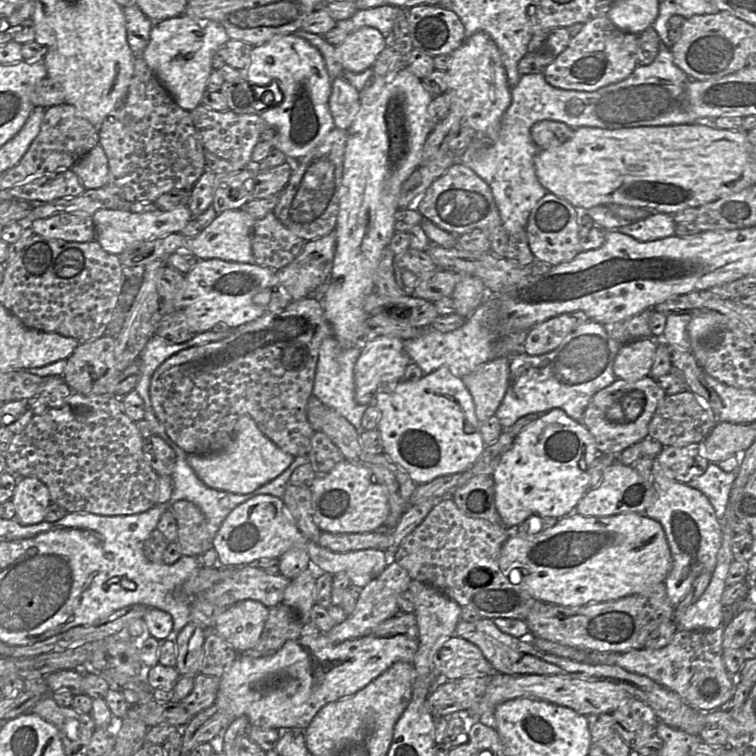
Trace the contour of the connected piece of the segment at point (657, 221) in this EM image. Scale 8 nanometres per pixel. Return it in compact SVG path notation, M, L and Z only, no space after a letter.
M653 213L645 219L612 230L631 236L640 242L648 242L673 236L676 226L672 215Z

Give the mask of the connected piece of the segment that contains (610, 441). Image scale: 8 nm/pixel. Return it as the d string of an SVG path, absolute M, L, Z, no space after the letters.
M649 375L635 382L616 379L594 394L583 413L583 424L595 439L600 453L621 453L648 437L649 423L665 393Z

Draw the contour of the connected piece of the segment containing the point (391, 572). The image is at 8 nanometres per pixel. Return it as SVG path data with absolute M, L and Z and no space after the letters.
M393 560L378 577L360 590L354 611L343 622L325 633L327 638L332 643L341 643L369 635L380 623L401 612L397 598L399 594L409 589L411 581L408 572Z

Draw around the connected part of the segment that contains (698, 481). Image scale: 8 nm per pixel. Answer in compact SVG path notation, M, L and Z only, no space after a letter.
M709 463L701 476L686 484L702 492L714 508L716 517L724 517L729 502L730 492L737 477L737 472L724 472L718 463Z

